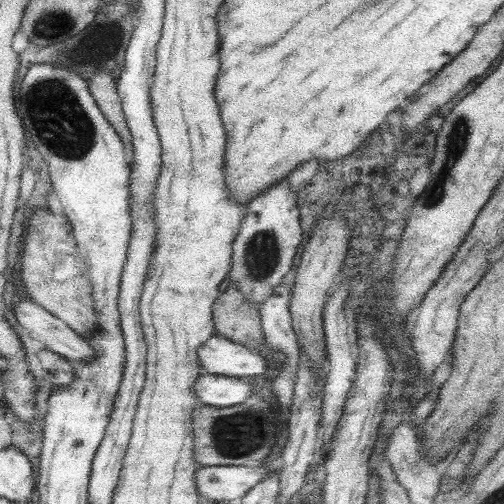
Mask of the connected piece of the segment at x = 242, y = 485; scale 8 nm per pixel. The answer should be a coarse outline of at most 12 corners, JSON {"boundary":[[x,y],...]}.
{"boundary":[[197,467],[200,498],[228,503],[265,474],[257,467]]}

